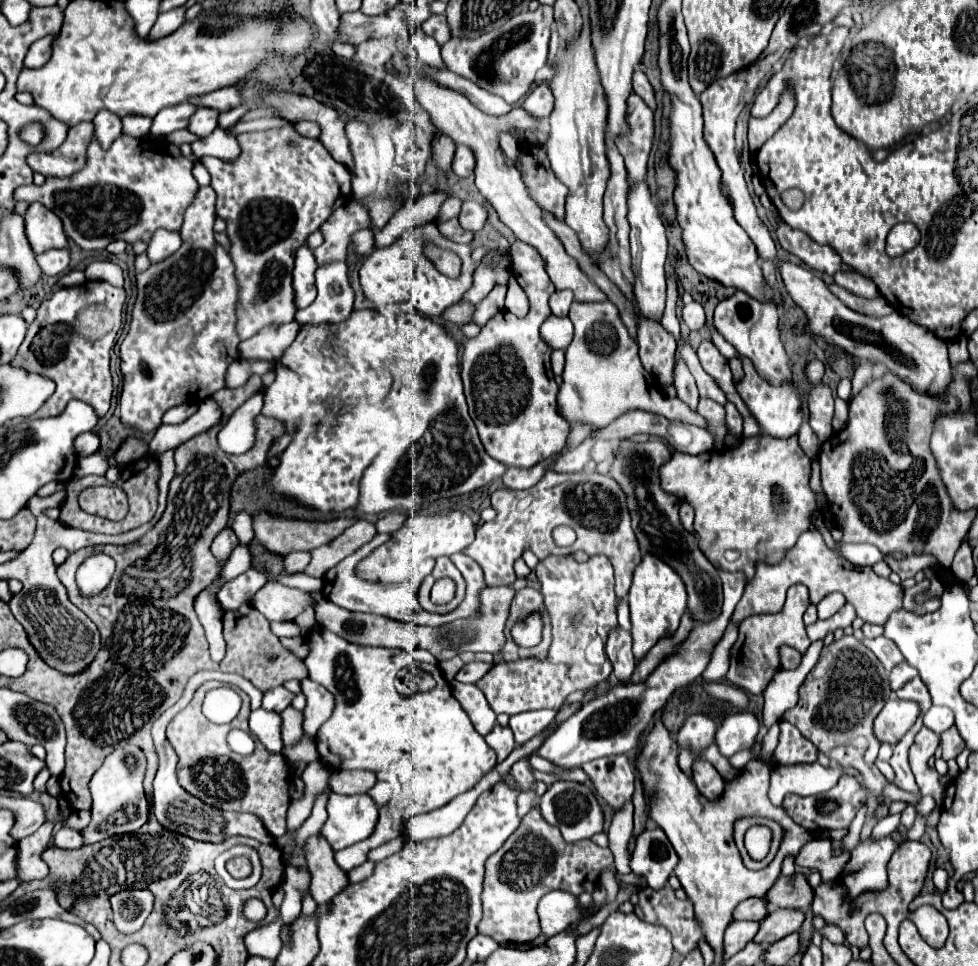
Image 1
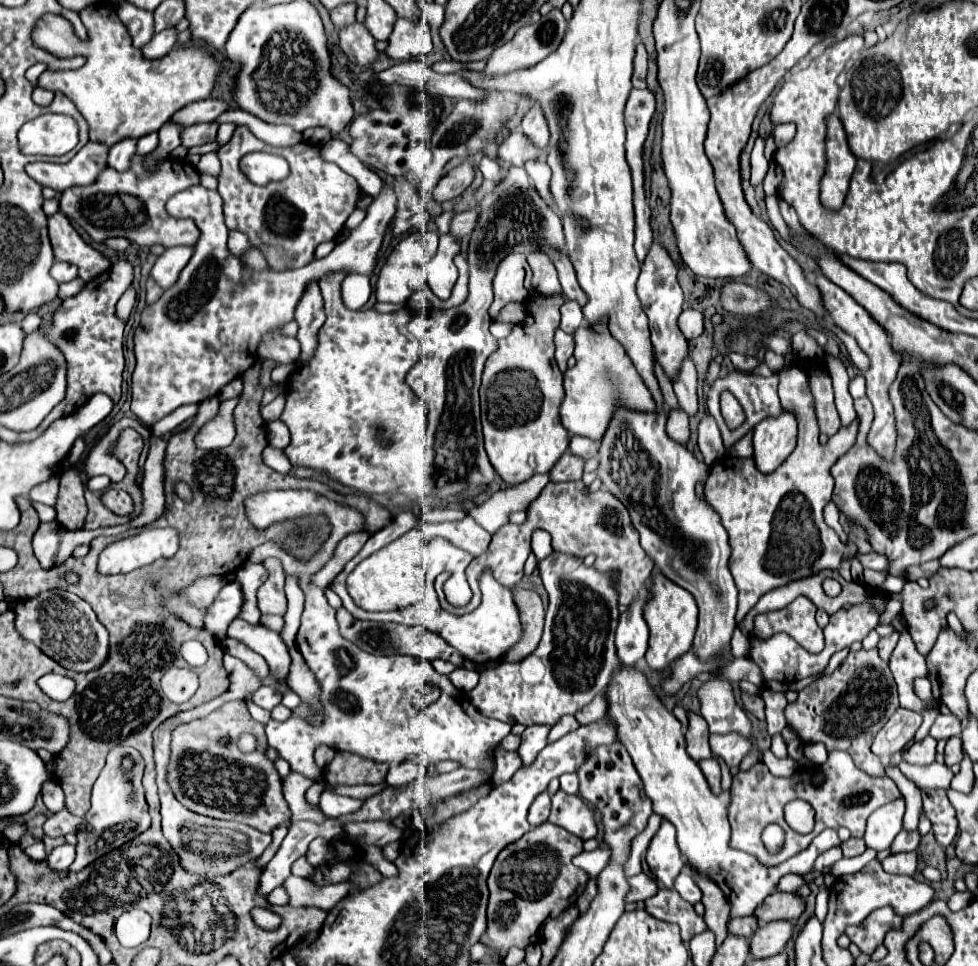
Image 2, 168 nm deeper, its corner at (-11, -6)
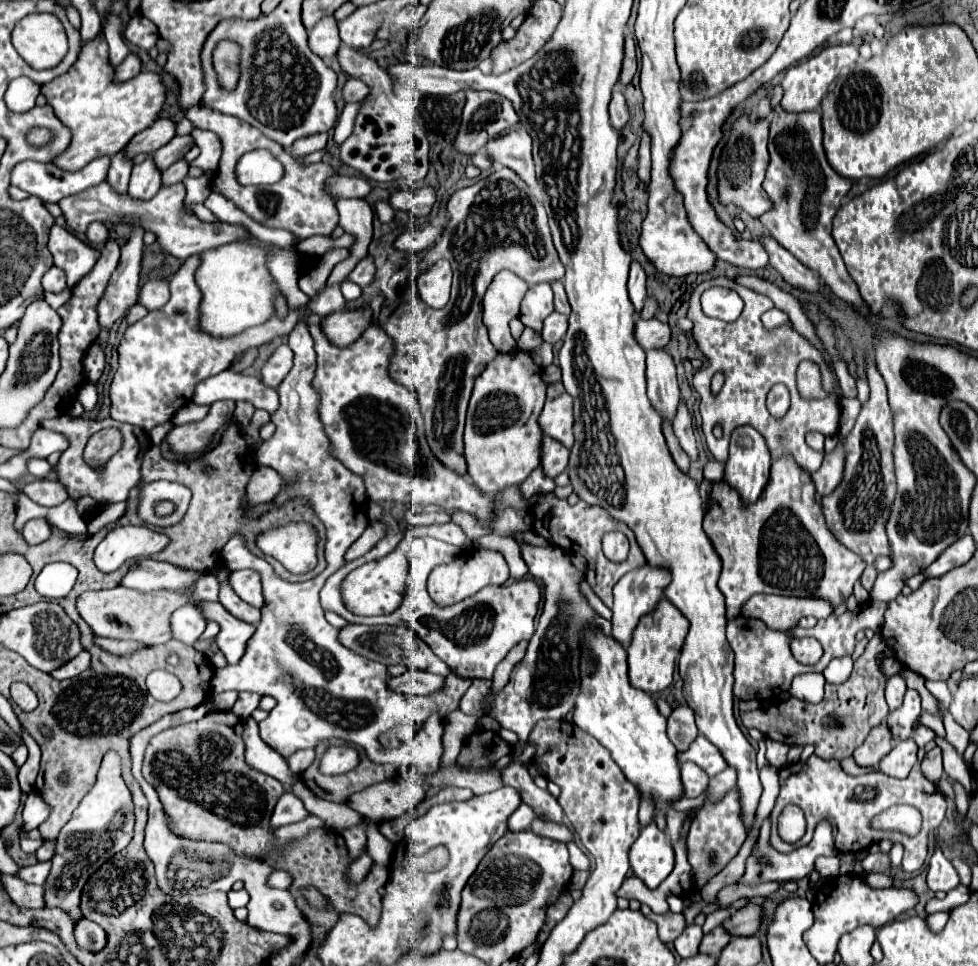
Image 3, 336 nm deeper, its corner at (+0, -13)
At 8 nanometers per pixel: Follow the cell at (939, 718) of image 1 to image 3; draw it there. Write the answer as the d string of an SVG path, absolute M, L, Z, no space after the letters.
M918 725L918 727L914 729L914 733L912 733L912 739L916 741L918 747L924 747L928 741L934 739L934 731L928 729L928 727L924 727L924 725Z

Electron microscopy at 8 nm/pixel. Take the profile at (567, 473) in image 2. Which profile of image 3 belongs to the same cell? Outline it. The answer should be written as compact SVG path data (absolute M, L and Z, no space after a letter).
M540 467L536 471L530 473L530 477L520 485L520 495L524 499L530 499L534 493L538 491L552 491L556 485L550 477L544 477L544 473L540 473Z

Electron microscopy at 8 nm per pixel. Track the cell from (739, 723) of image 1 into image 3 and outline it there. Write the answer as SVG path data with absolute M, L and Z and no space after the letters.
M698 735L694 739L694 743L686 751L678 753L676 759L680 763L686 763L686 761L696 763L710 777L714 777L716 773L720 773L720 771L726 769L726 761L722 759L720 751L706 737L702 737L702 735Z

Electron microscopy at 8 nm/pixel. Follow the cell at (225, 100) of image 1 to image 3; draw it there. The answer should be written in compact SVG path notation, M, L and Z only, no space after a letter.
M156 119L148 129L134 135L122 151L128 159L134 159L138 153L154 153L176 135L174 129L176 125L170 119Z

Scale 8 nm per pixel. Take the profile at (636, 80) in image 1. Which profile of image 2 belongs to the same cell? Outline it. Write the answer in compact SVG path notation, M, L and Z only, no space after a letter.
M639 44L637 46L637 54L635 54L635 72L633 72L633 88L647 88L647 52L645 46Z

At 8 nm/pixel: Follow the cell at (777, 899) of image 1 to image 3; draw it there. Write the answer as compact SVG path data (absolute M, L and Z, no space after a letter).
M748 903L746 907L738 909L728 921L724 921L722 927L732 937L750 937L750 935L756 935L758 933L760 917L762 917L762 909L758 905Z

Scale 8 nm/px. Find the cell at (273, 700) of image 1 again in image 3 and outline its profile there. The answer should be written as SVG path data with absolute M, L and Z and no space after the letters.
M240 691L238 693L238 699L232 707L232 713L236 713L242 721L246 721L250 717L250 713L258 707L258 701L260 701L260 695L258 693L252 693L252 691Z

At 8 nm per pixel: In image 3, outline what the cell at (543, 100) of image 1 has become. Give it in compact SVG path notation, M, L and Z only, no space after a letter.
M524 129L510 131L498 139L488 141L486 153L494 163L500 163L518 173L528 187L538 183L532 161L532 139L528 133L524 133Z

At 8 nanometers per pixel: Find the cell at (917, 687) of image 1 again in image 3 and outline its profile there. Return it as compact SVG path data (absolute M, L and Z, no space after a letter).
M940 849L934 851L930 865L928 865L928 887L936 893L936 891L950 891L958 885L958 877L956 877L956 869L952 867L952 863L942 855Z

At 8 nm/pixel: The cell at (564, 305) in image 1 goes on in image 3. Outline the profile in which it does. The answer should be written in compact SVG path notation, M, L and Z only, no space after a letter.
M552 313L544 319L544 329L542 329L542 337L548 343L558 343L568 327L568 317L564 317L562 313Z

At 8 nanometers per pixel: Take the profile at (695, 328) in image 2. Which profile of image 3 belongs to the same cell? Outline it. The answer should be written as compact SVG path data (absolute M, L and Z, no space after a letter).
M636 319L634 327L634 337L636 343L648 351L648 349L658 349L664 347L670 341L670 327L666 323L660 323L658 319Z

